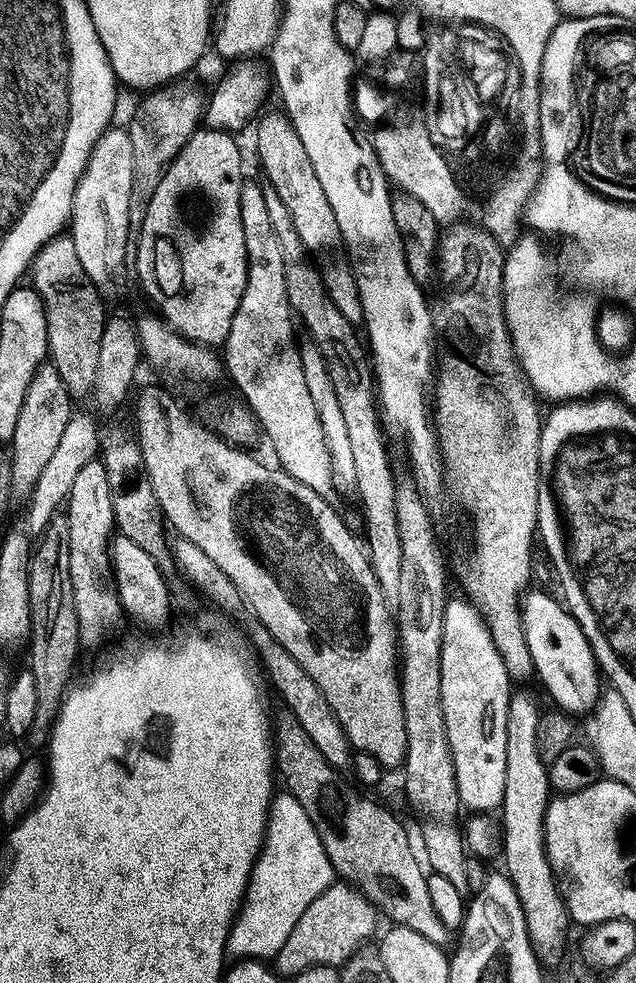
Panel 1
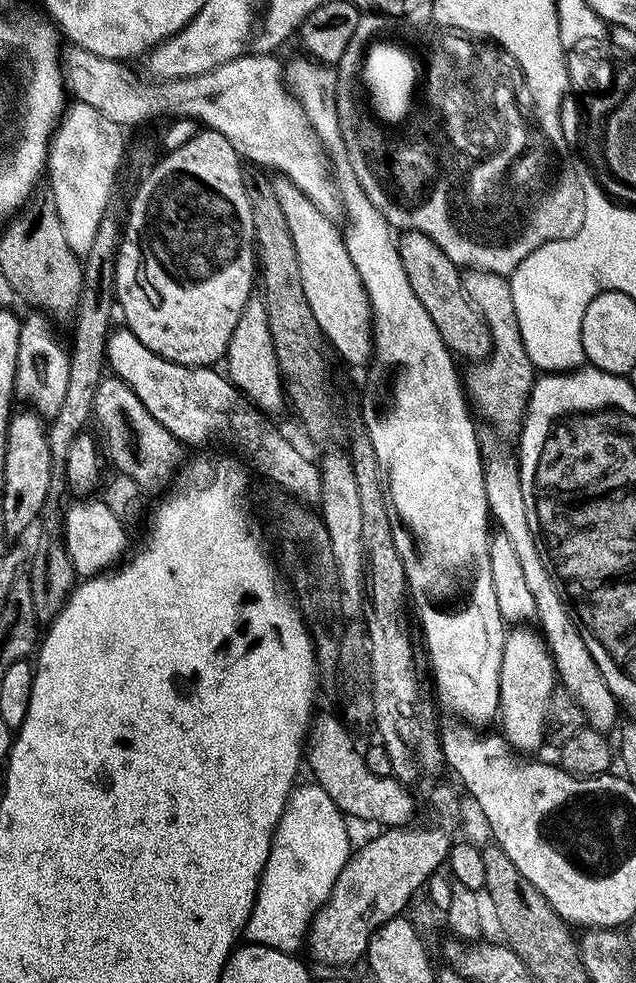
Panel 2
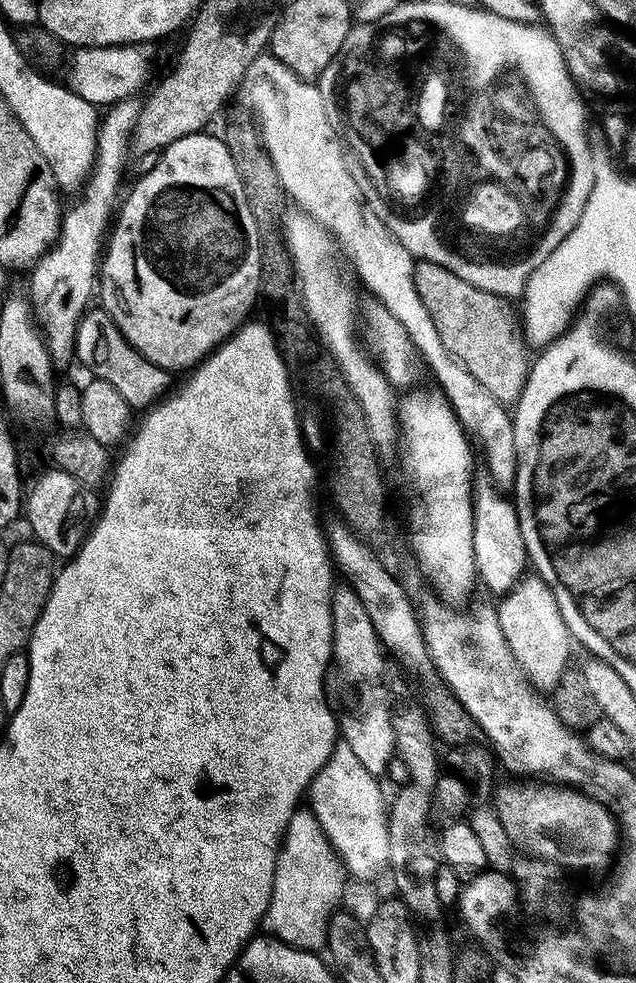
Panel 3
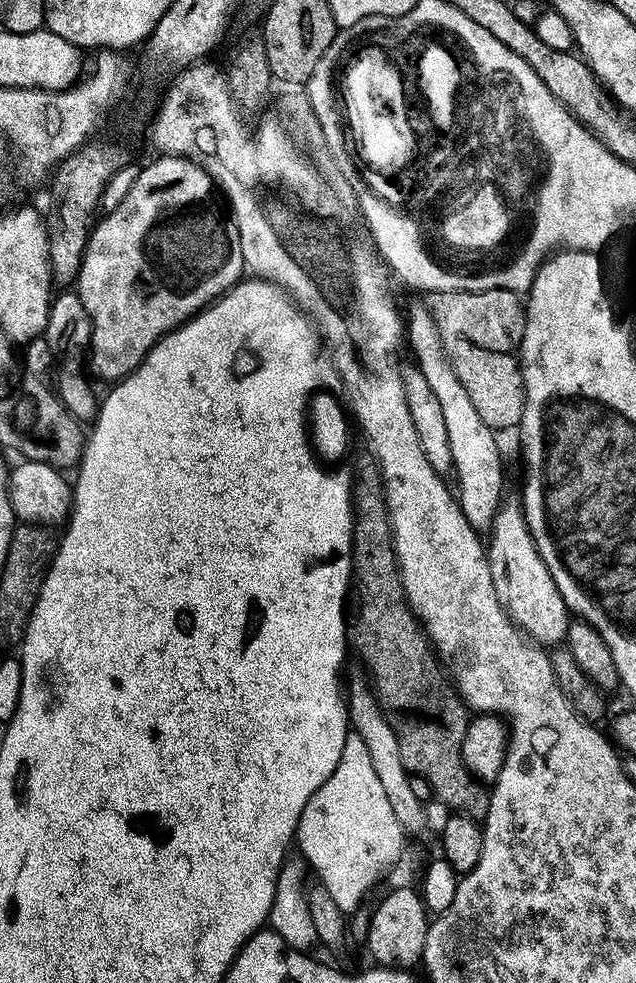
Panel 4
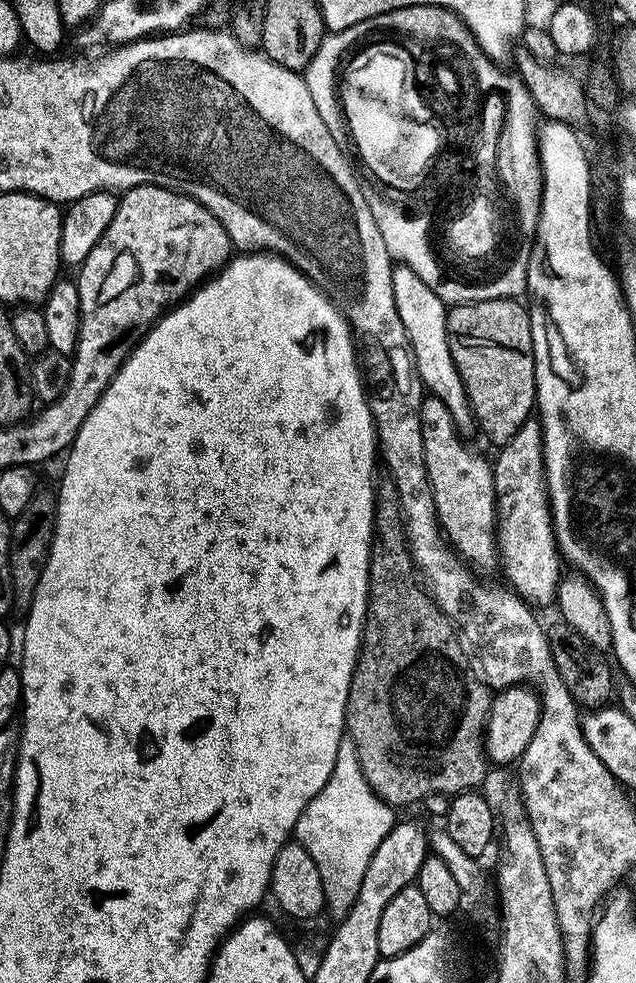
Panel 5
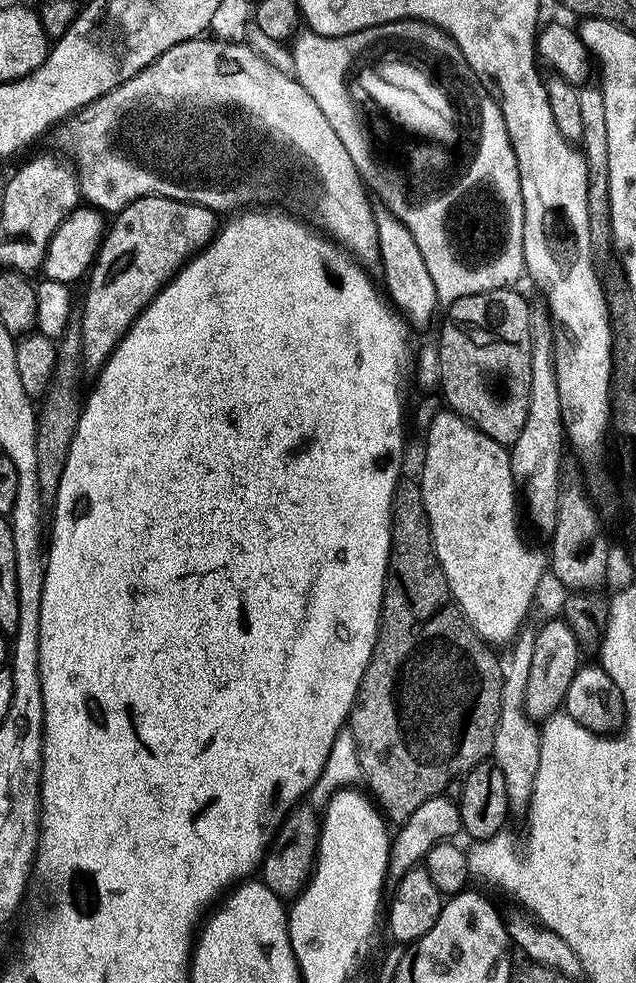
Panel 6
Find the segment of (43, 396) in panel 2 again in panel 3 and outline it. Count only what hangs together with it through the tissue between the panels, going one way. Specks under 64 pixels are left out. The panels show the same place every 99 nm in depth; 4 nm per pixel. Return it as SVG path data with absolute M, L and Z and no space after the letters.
M129 98L113 104L103 113L96 133L96 162L92 165L91 173L79 193L80 201L77 204L67 205L60 222L60 237L48 251L32 265L30 275L32 281L28 284L27 299L30 301L34 319L43 335L44 345L48 348L48 355L53 365L60 366L72 356L76 348L76 327L80 324L80 315L88 304L88 299L93 299L98 288L98 267L102 259L102 237L109 227L111 216L114 212L112 201L116 198L116 190L120 186L120 175L124 172L124 163L130 160L130 141L136 119L140 113L141 105L135 104L135 99Z

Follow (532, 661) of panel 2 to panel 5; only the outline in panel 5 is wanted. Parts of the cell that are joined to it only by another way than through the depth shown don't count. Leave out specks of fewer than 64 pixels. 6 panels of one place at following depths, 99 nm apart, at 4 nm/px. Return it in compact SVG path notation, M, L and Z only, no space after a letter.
M530 418L504 444L499 445L496 460L491 461L496 491L496 550L498 564L504 568L511 591L529 605L551 605L561 582L562 557L552 529L552 511L548 505L548 487L544 481L544 447L540 421Z

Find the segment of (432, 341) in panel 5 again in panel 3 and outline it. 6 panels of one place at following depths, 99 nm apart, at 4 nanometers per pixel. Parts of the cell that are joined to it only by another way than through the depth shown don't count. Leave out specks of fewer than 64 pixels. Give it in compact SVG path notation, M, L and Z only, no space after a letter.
M477 475L472 494L472 533L474 534L474 558L479 583L484 583L492 592L509 592L520 579L520 564L529 563L528 552L524 548L522 530L518 522L516 505L508 500L503 491L497 488L487 475Z

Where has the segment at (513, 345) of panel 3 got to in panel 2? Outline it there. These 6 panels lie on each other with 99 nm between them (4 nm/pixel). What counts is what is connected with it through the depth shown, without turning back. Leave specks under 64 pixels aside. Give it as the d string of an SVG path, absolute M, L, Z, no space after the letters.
M405 231L402 236L398 240L402 270L406 270L406 278L410 278L410 290L414 290L418 302L426 306L426 314L430 314L434 326L438 326L442 342L457 357L465 356L468 362L483 361L492 351L492 335L484 315L468 301L461 269L426 234Z

